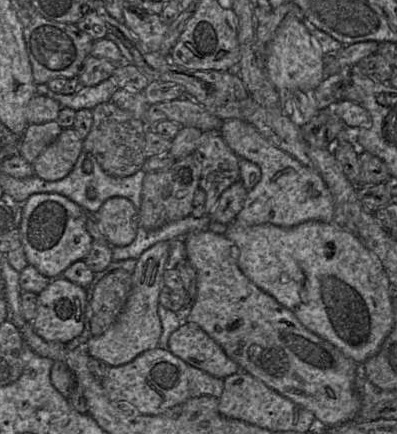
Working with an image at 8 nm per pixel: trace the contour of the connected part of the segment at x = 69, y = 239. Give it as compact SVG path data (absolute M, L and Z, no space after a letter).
M58 193L32 194L23 204L19 232L28 264L51 280L72 263L83 260L93 241L86 229L86 210Z

